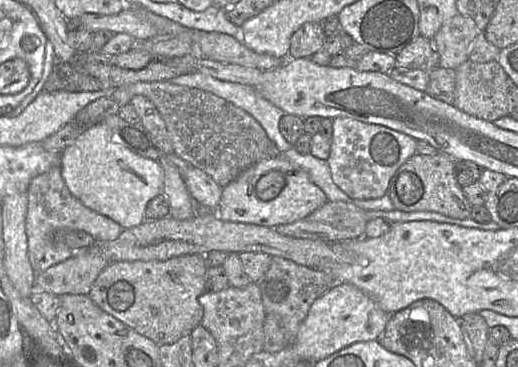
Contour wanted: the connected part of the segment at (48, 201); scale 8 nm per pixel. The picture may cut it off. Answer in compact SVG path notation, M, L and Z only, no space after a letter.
M55 166L32 179L27 190L27 196L26 234L28 258L35 275L68 259L74 253L73 250L67 247L54 244L53 232L55 230L68 228L83 231L91 235L96 243L117 239L124 230L117 222L93 211L75 198L61 176L60 166Z

